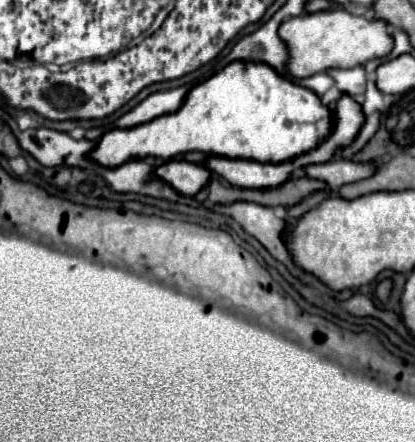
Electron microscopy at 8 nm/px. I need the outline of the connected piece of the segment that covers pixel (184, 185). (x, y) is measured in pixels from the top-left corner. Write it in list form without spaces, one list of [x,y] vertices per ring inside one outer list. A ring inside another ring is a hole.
[[[170,160],[158,166],[156,176],[160,176],[164,182],[168,182],[174,190],[178,190],[184,196],[196,196],[210,180],[208,168],[178,160]]]

